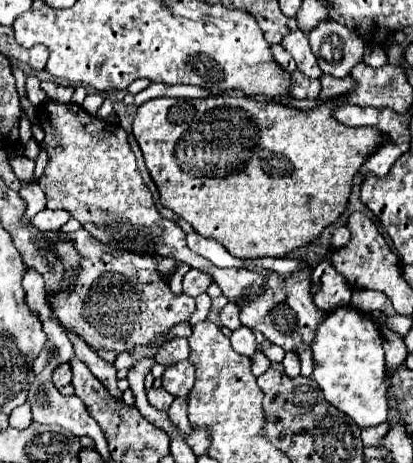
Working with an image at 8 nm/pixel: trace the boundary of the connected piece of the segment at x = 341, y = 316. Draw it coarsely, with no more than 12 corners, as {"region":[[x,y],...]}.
{"region":[[325,317],[313,379],[361,429],[387,421],[377,325]]}

